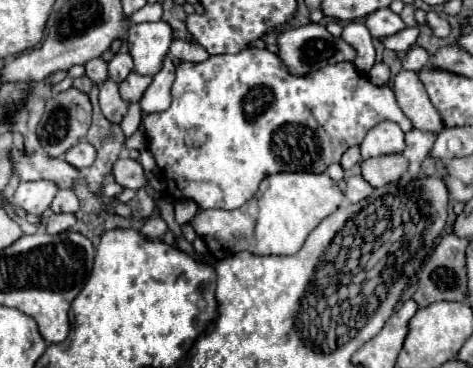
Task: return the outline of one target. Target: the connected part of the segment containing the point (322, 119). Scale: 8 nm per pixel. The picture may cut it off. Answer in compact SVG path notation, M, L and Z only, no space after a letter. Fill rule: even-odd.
M243 49L233 55L211 55L203 63L179 63L171 107L163 113L143 117L149 151L163 171L169 197L175 201L193 199L201 209L229 211L245 205L257 193L259 183L267 175L281 171L325 173L329 165L339 163L341 155L349 147L359 145L365 133L381 121L393 121L405 133L413 127L399 109L389 85L371 85L353 63L335 63L305 77L297 77L291 75L279 57L267 49Z

